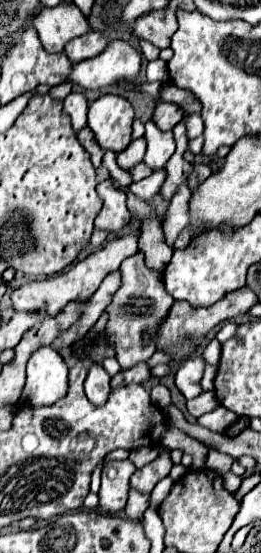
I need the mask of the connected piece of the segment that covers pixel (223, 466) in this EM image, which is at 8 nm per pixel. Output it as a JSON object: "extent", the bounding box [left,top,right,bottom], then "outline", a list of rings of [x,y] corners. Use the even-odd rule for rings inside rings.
{"extent":[206,449,234,475],"outline":[[[211,449],[208,453],[206,467],[224,475],[231,470],[233,462],[234,459],[230,455]]]}

